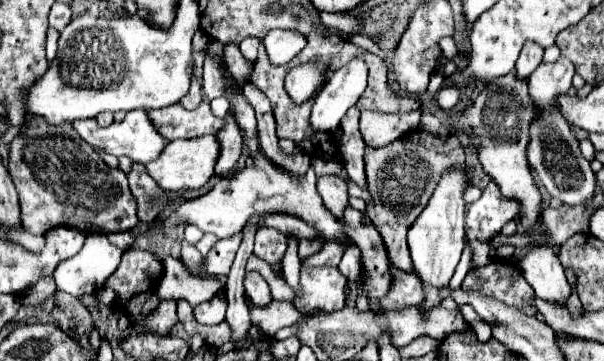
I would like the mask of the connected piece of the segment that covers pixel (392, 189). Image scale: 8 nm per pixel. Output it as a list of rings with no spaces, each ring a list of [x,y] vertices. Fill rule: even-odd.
[[[418,130],[412,132],[412,152],[396,152],[392,150],[392,146],[378,150],[366,148],[364,162],[368,176],[368,192],[372,194],[372,202],[366,204],[366,212],[384,238],[390,262],[404,272],[412,272],[408,244],[406,244],[406,230],[426,208],[442,174],[446,170],[464,168],[464,150],[456,136],[444,142],[432,134]]]

